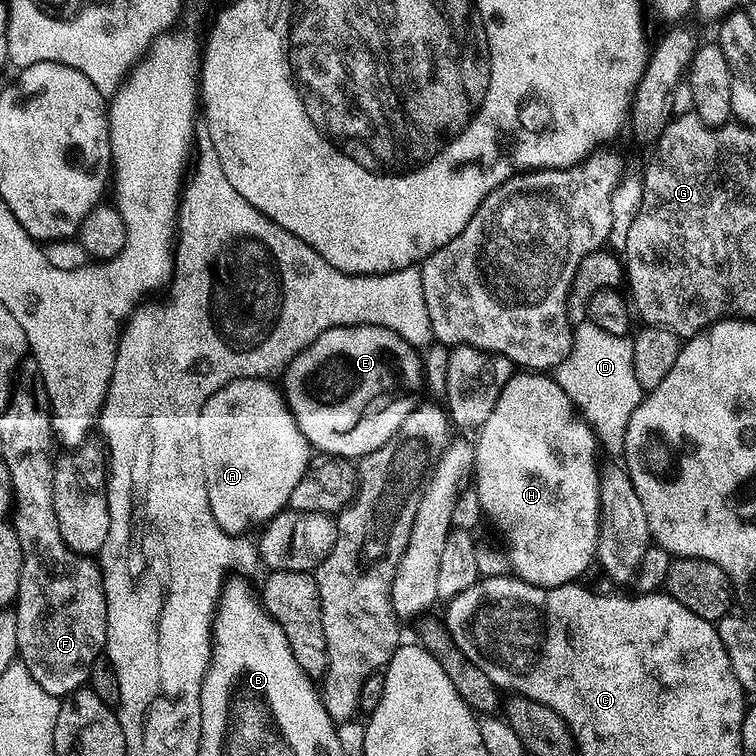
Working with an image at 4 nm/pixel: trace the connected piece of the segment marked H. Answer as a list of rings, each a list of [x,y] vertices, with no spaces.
[[[520,370],[508,379],[502,394],[498,394],[498,402],[494,410],[490,410],[490,418],[486,418],[486,422],[478,430],[478,436],[480,436],[480,441],[475,441],[474,444],[476,450],[474,487],[478,494],[480,510],[487,519],[489,516],[500,527],[501,534],[508,539],[509,549],[507,548],[507,551],[510,553],[510,564],[513,569],[517,568],[515,571],[519,579],[539,588],[557,588],[563,584],[579,581],[580,575],[597,559],[596,551],[600,545],[600,478],[602,472],[601,469],[596,469],[598,441],[591,425],[580,414],[555,378],[540,370]]]

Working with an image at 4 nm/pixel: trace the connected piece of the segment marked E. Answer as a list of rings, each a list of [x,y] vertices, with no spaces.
[[[356,324],[331,328],[318,334],[318,338],[314,338],[314,342],[310,342],[310,346],[306,346],[306,350],[299,352],[283,369],[284,400],[294,414],[302,434],[317,453],[359,458],[385,444],[416,408],[418,397],[412,392],[418,391],[424,380],[420,356],[421,353],[412,348],[410,342],[394,334],[394,330],[386,330],[386,326]]]

